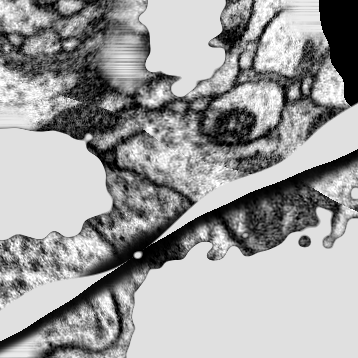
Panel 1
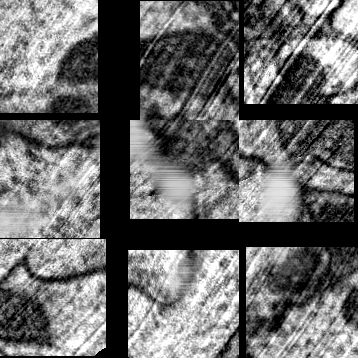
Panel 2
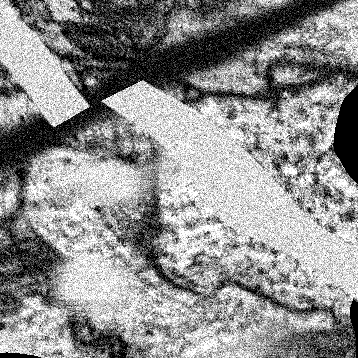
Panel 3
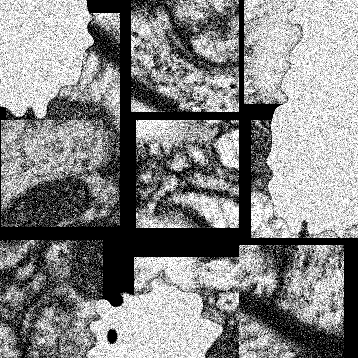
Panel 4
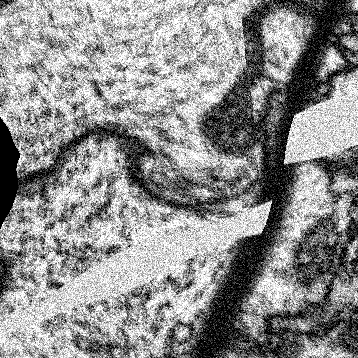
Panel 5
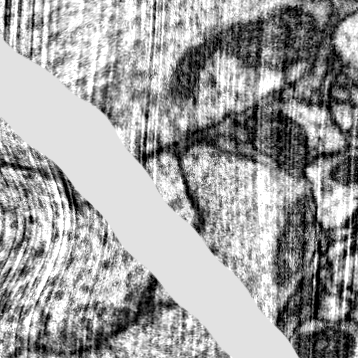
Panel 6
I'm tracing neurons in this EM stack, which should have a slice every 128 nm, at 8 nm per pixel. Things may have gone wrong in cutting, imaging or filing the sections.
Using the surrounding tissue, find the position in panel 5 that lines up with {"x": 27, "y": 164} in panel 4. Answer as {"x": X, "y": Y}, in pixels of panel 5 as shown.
{"x": 190, "y": 66}

